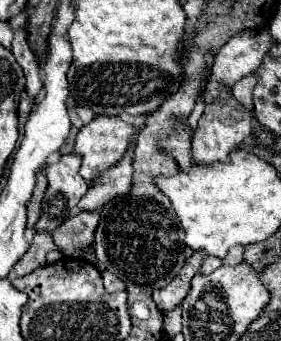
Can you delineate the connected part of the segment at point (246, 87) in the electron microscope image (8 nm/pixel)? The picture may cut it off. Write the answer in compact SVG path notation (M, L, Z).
M250 73L250 75L246 75L244 79L240 79L240 81L232 87L232 95L234 95L248 111L252 111L252 91L254 91L256 83L258 83L256 73Z

